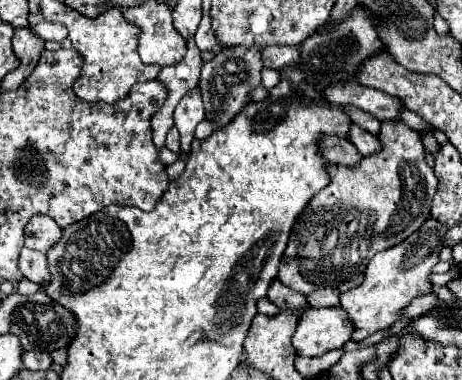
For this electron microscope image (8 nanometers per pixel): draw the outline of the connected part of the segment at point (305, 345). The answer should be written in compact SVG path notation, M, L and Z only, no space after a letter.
M339 306L309 308L301 314L293 334L293 348L297 356L323 356L327 350L341 348L351 340L351 320Z

